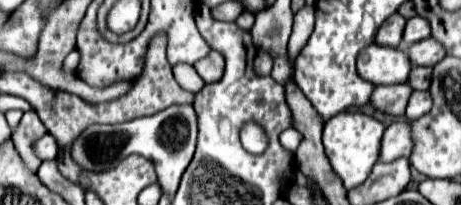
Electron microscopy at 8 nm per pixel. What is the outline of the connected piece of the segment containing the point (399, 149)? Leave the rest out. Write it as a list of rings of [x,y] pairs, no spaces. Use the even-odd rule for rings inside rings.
[[[399,121],[399,123],[391,123],[383,135],[383,143],[381,143],[381,159],[383,163],[389,163],[397,157],[409,157],[413,151],[413,129],[411,129],[411,121]]]

